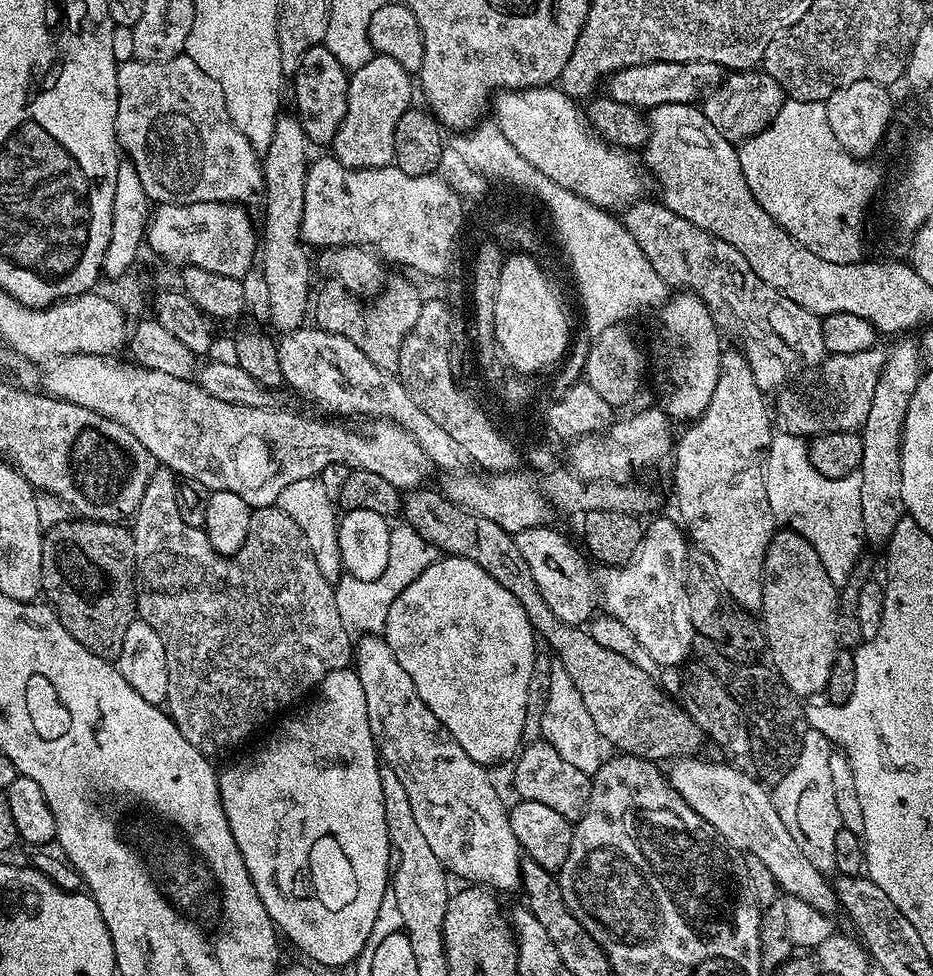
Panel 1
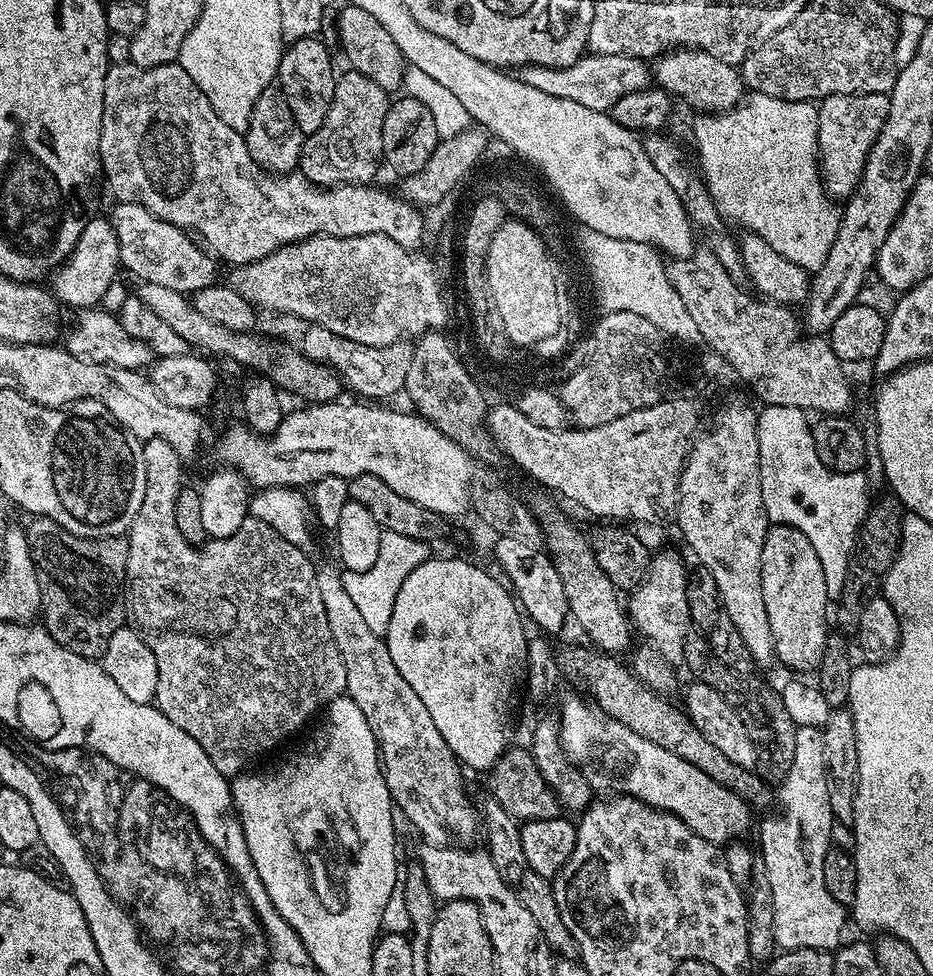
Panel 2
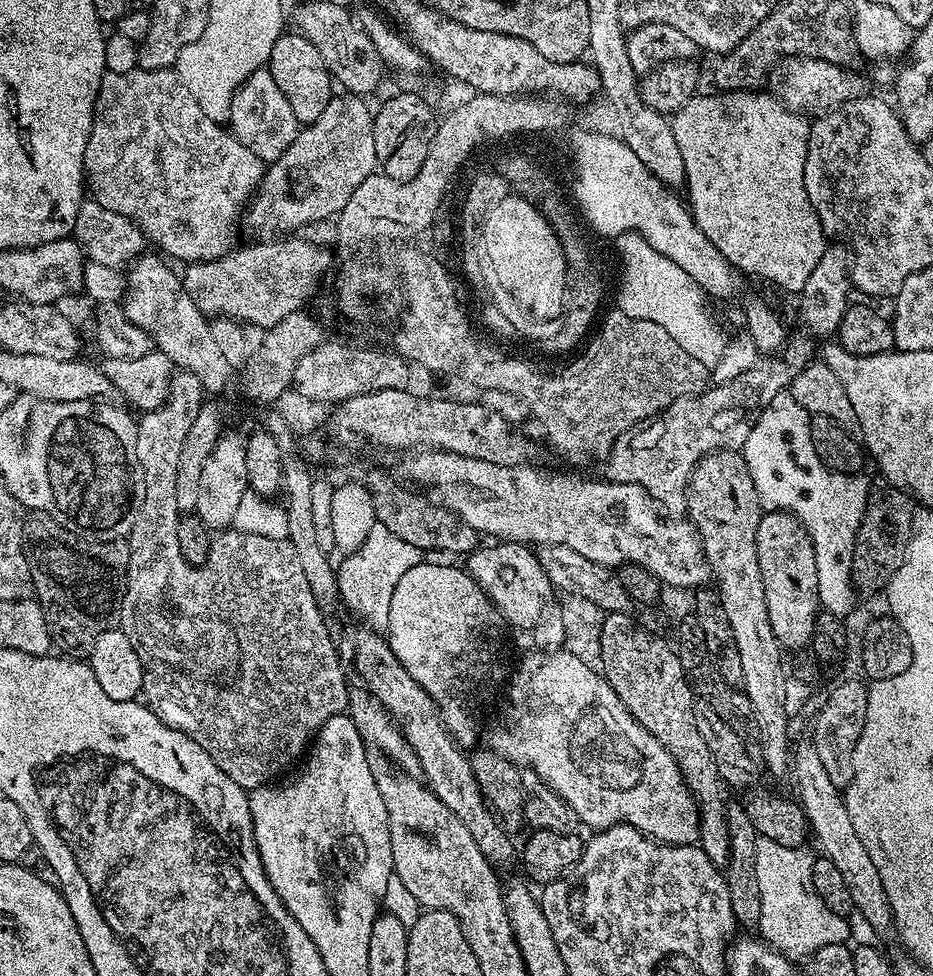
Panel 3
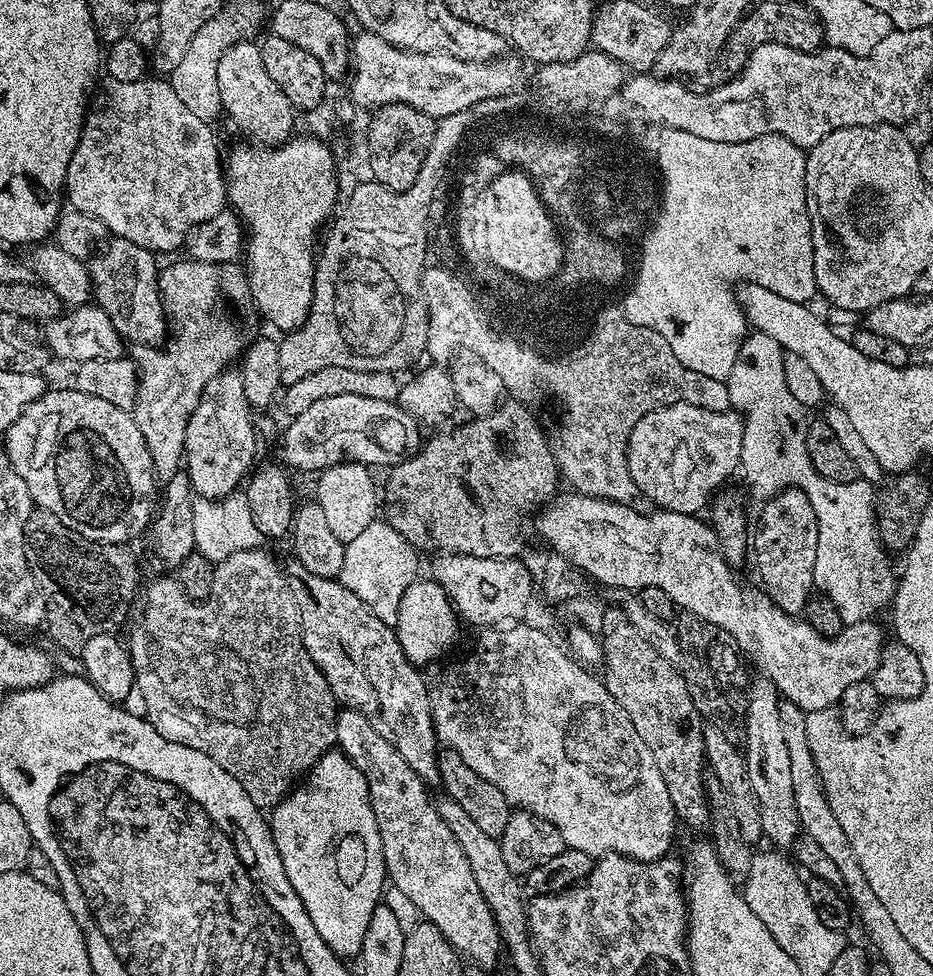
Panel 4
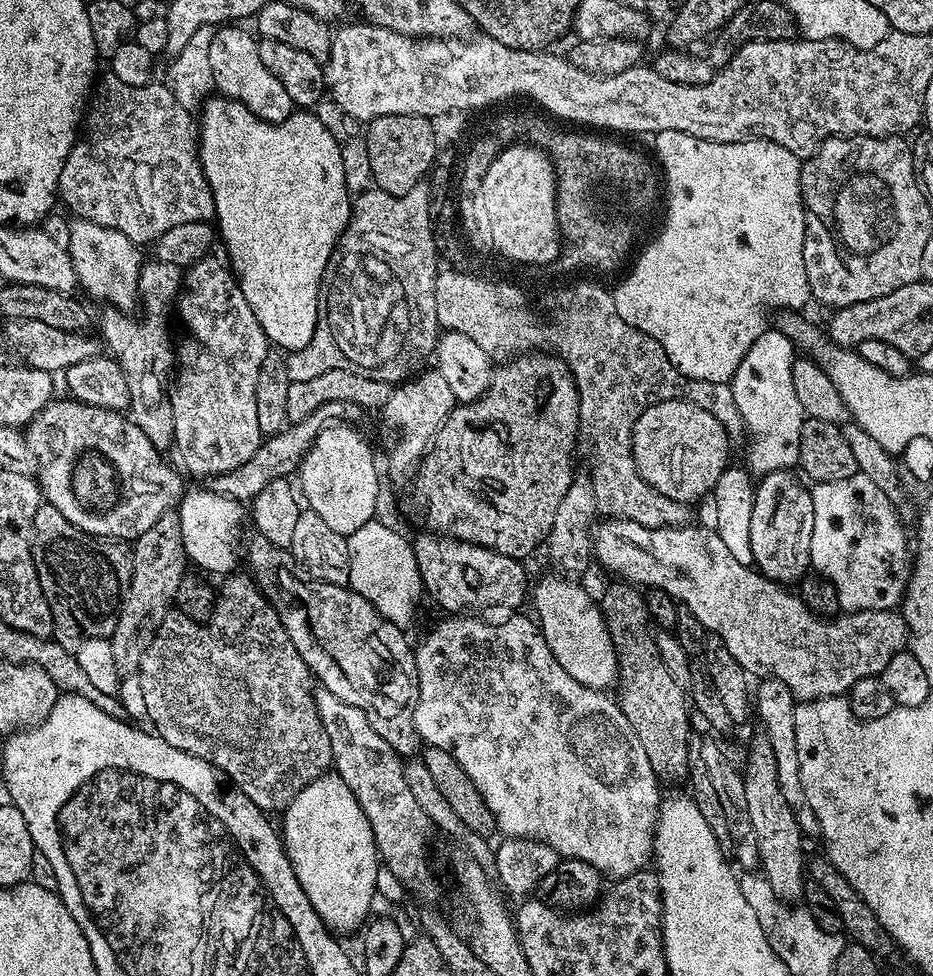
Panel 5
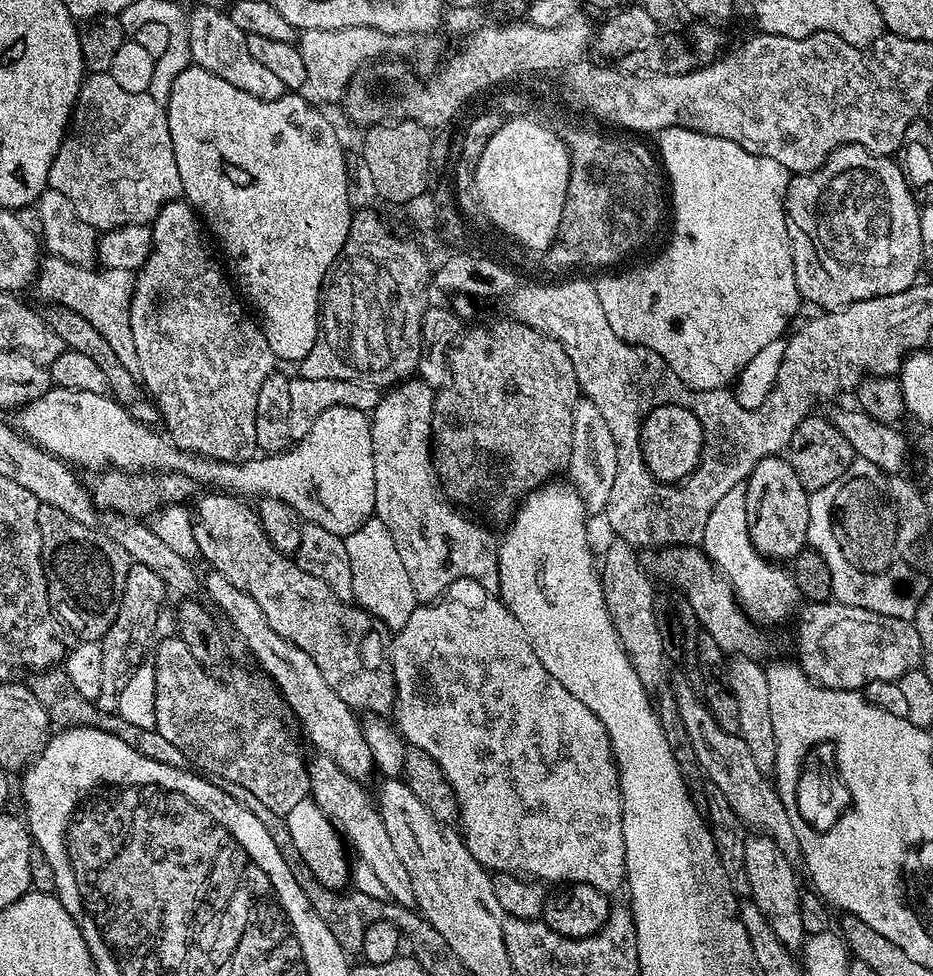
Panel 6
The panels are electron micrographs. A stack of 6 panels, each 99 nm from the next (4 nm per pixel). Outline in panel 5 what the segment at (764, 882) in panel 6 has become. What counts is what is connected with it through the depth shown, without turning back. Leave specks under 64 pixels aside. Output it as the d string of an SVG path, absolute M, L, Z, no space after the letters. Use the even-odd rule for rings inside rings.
M757 738L748 752L748 761L742 767L744 789L746 790L746 810L750 810L750 826L754 826L754 838L758 846L759 871L774 886L774 894L779 900L796 902L804 895L806 879L806 855L804 856L805 833L800 831L796 821L796 811L786 802L786 794L780 792L778 766L774 766L774 750L768 741Z

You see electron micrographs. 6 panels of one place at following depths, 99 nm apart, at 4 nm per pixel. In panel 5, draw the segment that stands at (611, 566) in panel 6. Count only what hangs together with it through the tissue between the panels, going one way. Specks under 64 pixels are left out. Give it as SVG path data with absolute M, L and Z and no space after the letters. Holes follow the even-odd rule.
M627 582L612 583L616 584L610 585L601 596L598 596L598 603L616 655L620 709L622 714L626 714L630 726L634 726L634 730L638 734L638 742L642 742L642 750L646 750L646 758L650 758L650 766L656 771L657 777L664 782L666 780L687 781L688 745L690 743L690 737L688 737L689 697L686 695L685 689L680 688L678 683L671 678L670 671L659 656L656 638L650 627L648 611L644 605L641 589Z

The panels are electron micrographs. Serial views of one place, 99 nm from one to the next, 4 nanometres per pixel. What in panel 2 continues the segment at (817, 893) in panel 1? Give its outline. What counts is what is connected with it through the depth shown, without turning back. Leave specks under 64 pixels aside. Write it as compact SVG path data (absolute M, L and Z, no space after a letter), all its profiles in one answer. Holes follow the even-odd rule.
M580 696L566 697L564 705L560 708L560 716L558 715L560 745L564 747L568 759L586 778L589 787L600 794L607 793L604 791L609 788L609 793L632 796L636 800L641 800L643 804L650 805L651 808L674 814L679 820L686 822L686 826L690 826L694 834L706 838L711 844L717 846L727 845L743 837L740 835L751 826L754 812L737 792L732 792L726 786L714 782L714 778L698 770L698 766L678 758L678 754L662 746L654 746L654 742L642 738L642 734L634 734L630 726L622 726L622 722L610 718L601 708L593 704L591 699Z

